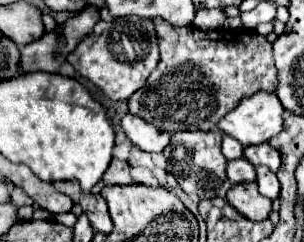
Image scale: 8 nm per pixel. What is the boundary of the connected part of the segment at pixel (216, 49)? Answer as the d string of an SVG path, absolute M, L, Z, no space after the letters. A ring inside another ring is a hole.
M156 18L156 20L154 20L154 26L156 26L156 32L158 32L160 64L158 64L158 68L150 74L150 78L148 78L146 84L144 84L144 88L140 88L138 92L134 92L134 96L128 100L130 112L136 114L136 116L140 116L140 118L144 118L146 122L150 122L150 124L154 124L154 126L158 126L158 128L162 128L162 130L166 130L166 132L170 132L170 134L174 134L174 132L184 132L184 130L210 132L210 128L214 128L214 126L218 124L218 120L220 120L224 114L228 114L242 98L252 96L252 94L256 94L256 92L260 92L260 90L264 90L264 92L276 92L278 78L276 78L276 66L274 66L274 56L272 56L272 44L270 44L264 36L260 36L258 32L254 32L254 30L240 30L240 38L238 38L238 34L230 38L230 32L228 32L228 38L226 38L224 32L216 32L216 30L214 30L214 32L202 32L202 30L198 30L196 26L184 26L184 28L180 28L180 26L168 24L168 22L162 20L162 18Z

